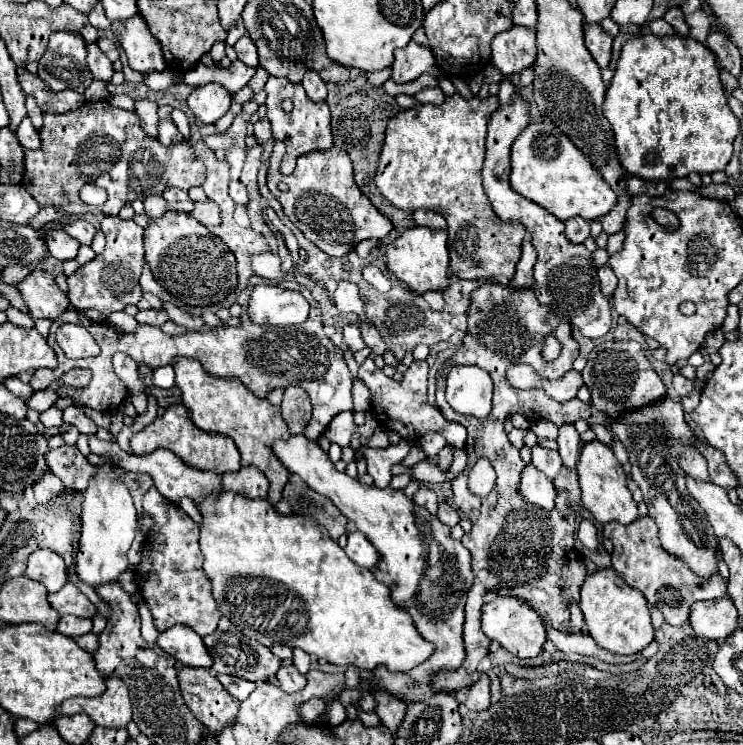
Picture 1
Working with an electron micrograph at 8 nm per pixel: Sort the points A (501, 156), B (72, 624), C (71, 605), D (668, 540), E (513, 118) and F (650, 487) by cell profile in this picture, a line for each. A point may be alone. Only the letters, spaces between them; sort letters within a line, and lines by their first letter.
A E
B
C
D F

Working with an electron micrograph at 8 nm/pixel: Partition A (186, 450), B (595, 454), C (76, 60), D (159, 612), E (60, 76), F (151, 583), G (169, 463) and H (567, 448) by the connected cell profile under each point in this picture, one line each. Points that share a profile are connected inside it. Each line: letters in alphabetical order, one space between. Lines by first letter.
A
B
C E
D F
G
H

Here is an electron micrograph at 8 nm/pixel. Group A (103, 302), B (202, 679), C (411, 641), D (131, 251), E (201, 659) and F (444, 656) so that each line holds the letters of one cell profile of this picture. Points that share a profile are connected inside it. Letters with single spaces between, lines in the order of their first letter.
A D
B
C
E
F

